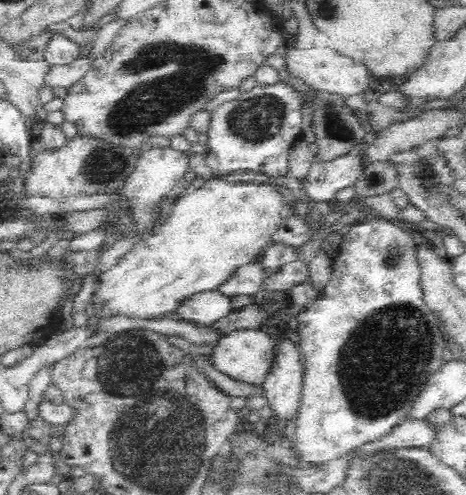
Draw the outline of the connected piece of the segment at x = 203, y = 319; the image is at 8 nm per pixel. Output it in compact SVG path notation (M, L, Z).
M214 290L190 296L184 302L180 302L171 313L178 321L211 326L233 310L230 298Z

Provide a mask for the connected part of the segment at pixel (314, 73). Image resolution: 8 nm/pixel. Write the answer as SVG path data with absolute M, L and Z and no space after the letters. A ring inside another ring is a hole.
M291 48L285 54L286 72L298 80L302 80L306 86L311 86L316 90L336 93L343 97L353 94L360 94L369 89L370 74L367 68L357 61L334 52L330 48Z

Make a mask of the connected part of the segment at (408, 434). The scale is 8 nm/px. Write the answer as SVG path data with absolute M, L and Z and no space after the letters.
M407 417L379 440L356 448L355 456L365 452L382 452L390 448L428 447L438 431L438 425L434 425L427 417Z

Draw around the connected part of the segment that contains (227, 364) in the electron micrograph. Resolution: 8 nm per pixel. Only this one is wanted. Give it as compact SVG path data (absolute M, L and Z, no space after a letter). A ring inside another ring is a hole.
M266 329L236 330L226 334L225 338L213 349L212 359L217 370L224 372L233 380L243 384L260 387L268 377L280 340L266 332Z

